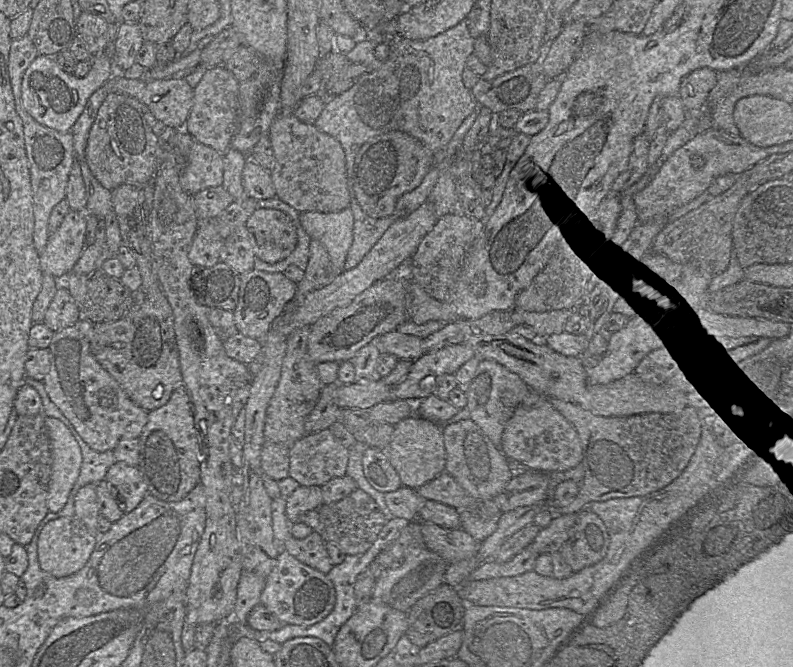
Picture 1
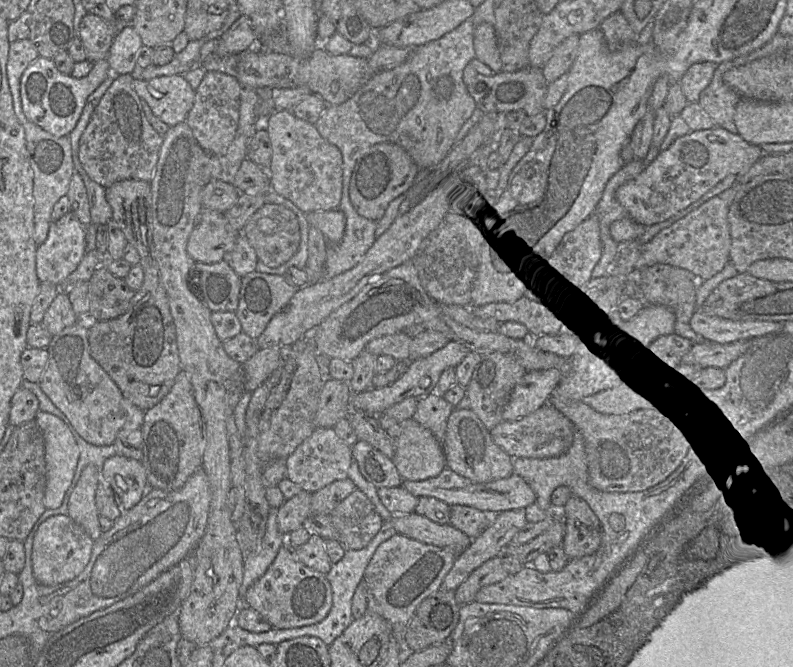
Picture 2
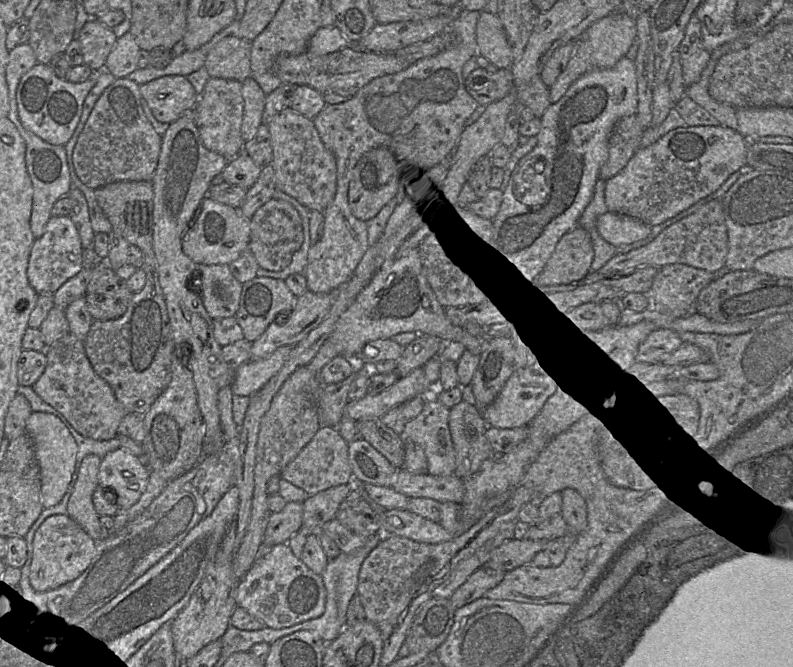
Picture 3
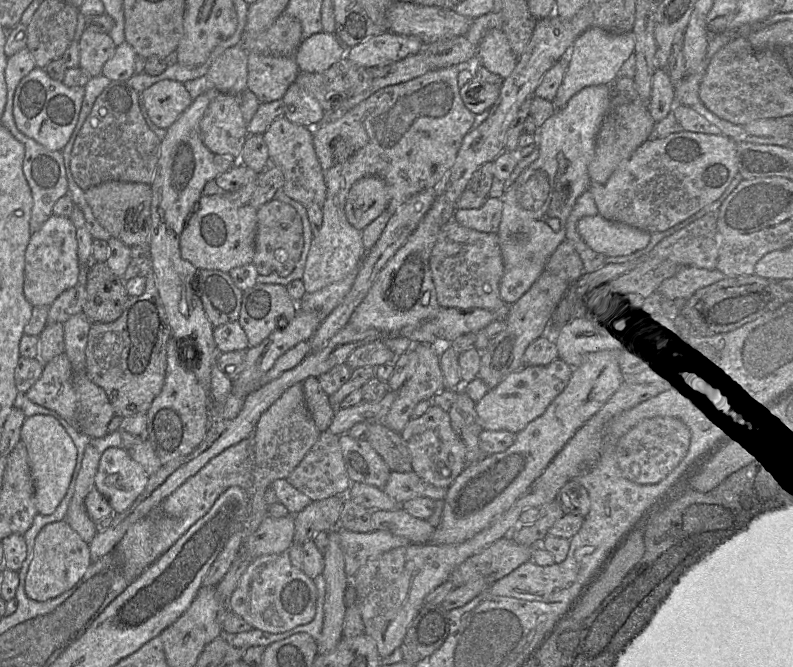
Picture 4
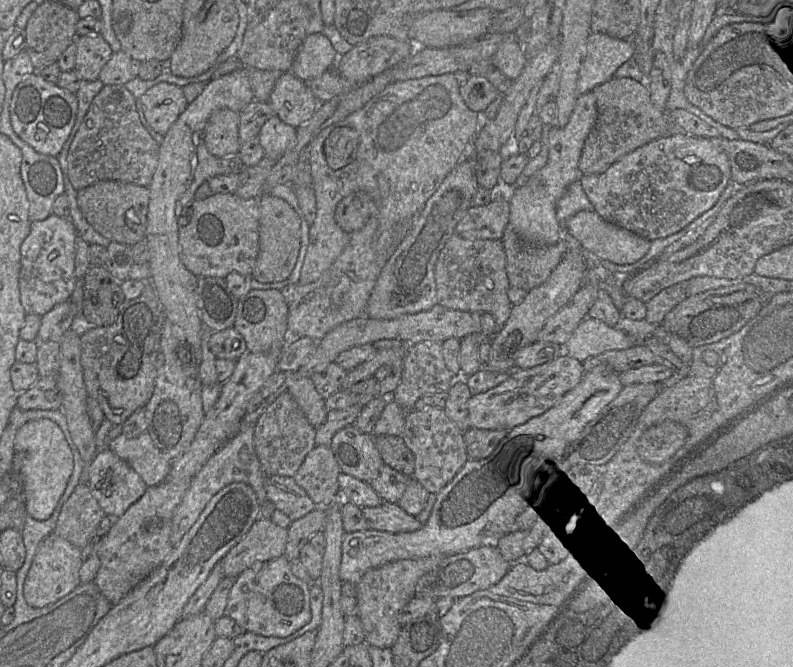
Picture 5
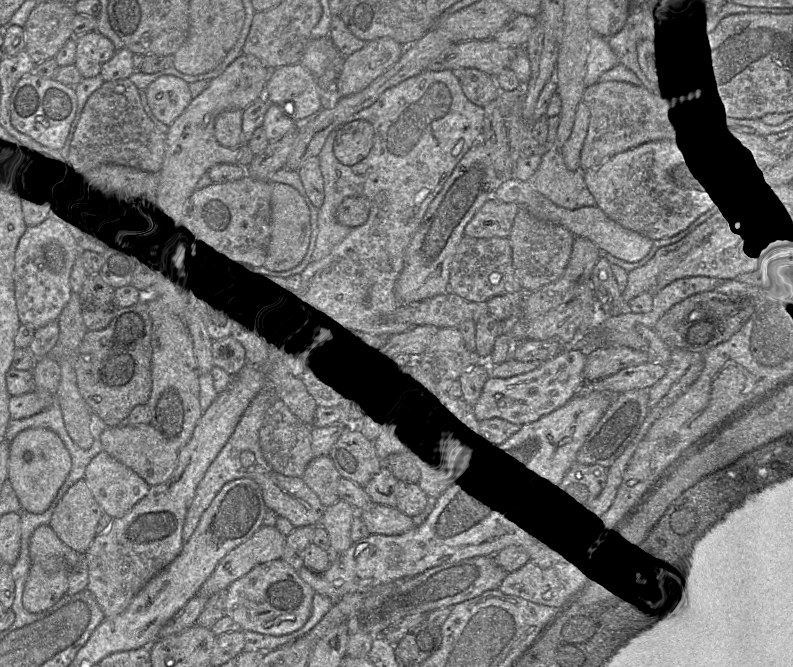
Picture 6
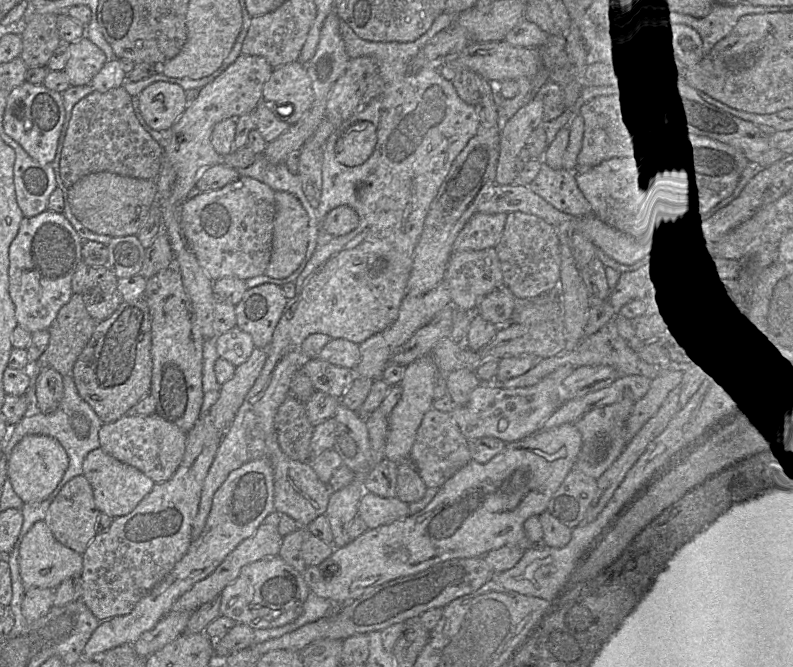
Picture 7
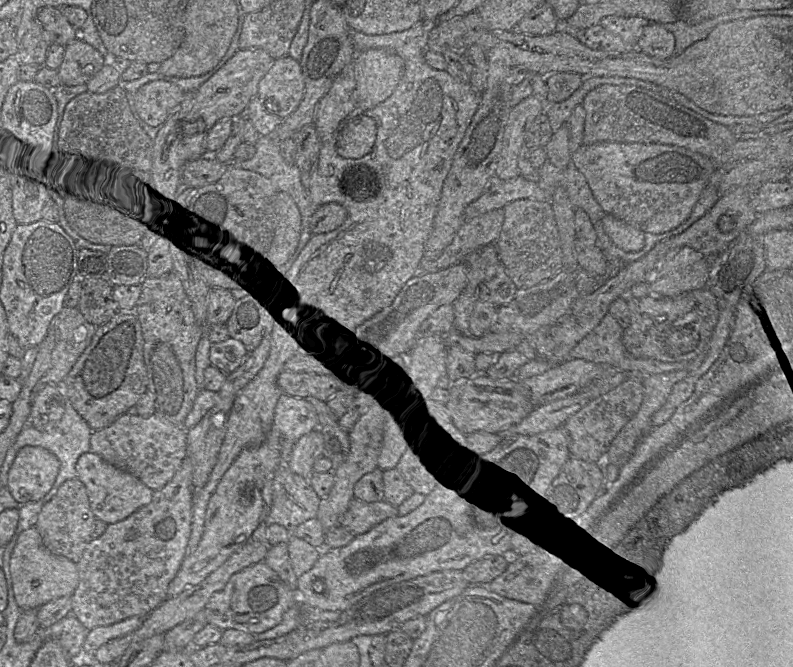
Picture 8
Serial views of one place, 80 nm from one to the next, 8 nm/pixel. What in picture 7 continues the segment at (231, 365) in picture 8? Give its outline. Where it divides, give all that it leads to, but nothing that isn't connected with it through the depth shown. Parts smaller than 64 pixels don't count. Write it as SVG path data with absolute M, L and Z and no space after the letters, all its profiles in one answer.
M237 327L216 337L215 345L218 358L228 361L234 367L244 363L255 349L251 337Z

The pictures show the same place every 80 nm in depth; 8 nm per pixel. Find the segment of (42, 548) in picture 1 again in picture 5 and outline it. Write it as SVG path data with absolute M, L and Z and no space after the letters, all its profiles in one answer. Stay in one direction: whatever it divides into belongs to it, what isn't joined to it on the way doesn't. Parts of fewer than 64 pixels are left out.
M52 533L39 544L24 581L24 598L28 605L43 608L57 602L80 584L81 549Z

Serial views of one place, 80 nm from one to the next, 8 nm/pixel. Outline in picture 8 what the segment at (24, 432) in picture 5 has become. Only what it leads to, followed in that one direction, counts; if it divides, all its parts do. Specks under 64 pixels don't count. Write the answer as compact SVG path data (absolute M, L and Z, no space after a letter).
M24 446L8 472L8 489L22 504L42 499L52 488L60 462L50 451L39 446Z

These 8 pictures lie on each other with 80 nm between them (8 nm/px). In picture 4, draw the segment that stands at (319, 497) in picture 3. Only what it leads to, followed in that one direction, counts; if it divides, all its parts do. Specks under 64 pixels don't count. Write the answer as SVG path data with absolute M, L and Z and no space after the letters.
M332 496L312 501L294 516L294 543L303 545L321 531L329 532L338 527L343 496Z

